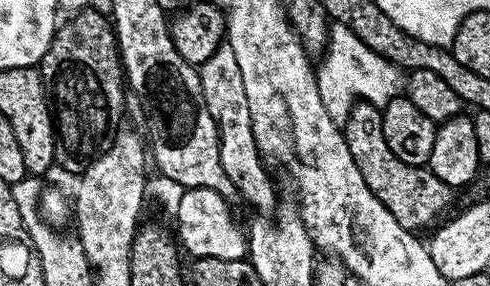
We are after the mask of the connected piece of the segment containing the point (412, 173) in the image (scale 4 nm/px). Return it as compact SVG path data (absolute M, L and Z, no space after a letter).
M358 100L350 108L350 113L344 125L348 150L360 170L364 174L364 182L384 206L388 206L388 214L400 222L410 232L421 233L421 228L426 228L456 196L455 189L450 188L436 174L432 174L429 167L413 168L408 162L400 162L396 154L384 142L382 129L382 108L377 104L369 104L366 100Z

